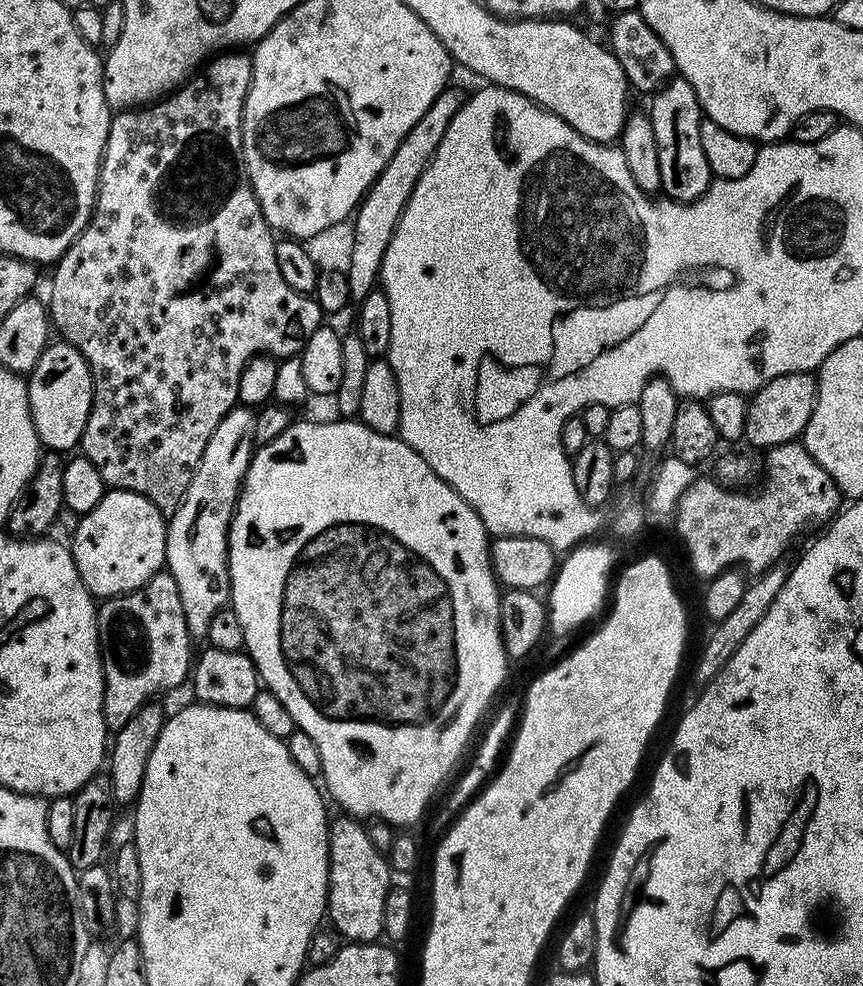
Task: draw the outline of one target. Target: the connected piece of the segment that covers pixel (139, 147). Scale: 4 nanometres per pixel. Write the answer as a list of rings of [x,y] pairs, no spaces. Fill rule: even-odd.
[[[228,50],[209,59],[175,92],[145,107],[120,110],[113,115],[100,163],[100,183],[96,189],[92,217],[76,241],[56,261],[52,293],[46,296],[51,327],[60,331],[61,341],[73,344],[81,352],[92,375],[92,405],[86,418],[86,430],[82,430],[79,451],[87,460],[94,462],[94,470],[102,474],[102,482],[109,489],[142,494],[142,498],[149,500],[159,512],[165,514],[175,512],[180,505],[190,486],[190,478],[194,478],[202,450],[206,450],[206,442],[210,442],[210,434],[218,430],[218,422],[226,418],[228,411],[237,407],[240,399],[238,382],[246,362],[250,362],[253,356],[295,356],[304,351],[310,334],[322,327],[322,311],[318,301],[311,295],[286,286],[286,278],[282,278],[278,270],[277,237],[262,214],[244,165],[242,118],[251,84],[251,55],[244,50]]]

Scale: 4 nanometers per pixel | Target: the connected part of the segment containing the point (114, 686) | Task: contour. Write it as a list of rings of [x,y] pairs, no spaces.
[[[161,570],[138,590],[109,596],[99,605],[96,629],[104,667],[104,721],[109,730],[126,726],[140,707],[159,692],[168,692],[189,679],[194,667],[194,641],[186,626],[178,582]]]

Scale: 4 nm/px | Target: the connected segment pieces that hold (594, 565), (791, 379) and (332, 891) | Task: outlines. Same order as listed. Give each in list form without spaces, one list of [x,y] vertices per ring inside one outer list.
[[[581,542],[577,544],[559,561],[550,581],[550,587],[547,589],[549,592],[548,596],[546,595],[548,610],[546,648],[548,644],[548,652],[552,658],[565,655],[573,647],[574,641],[577,639],[576,631],[587,620],[594,619],[596,615],[599,617],[609,599],[610,580],[608,584],[608,575],[611,574],[612,567],[616,564],[616,552],[608,544],[592,543]]]
[[[795,372],[774,378],[766,382],[756,392],[751,393],[746,410],[746,430],[744,440],[752,443],[759,450],[767,450],[774,446],[782,446],[791,440],[799,441],[806,430],[806,422],[810,422],[810,414],[814,414],[816,405],[816,378],[811,372]]]
[[[347,814],[331,821],[328,830],[328,910],[327,919],[348,942],[367,944],[376,942],[384,936],[384,915],[386,914],[386,894],[393,887],[394,872],[389,867],[389,857],[374,850],[373,843],[367,838],[366,827],[359,819]]]

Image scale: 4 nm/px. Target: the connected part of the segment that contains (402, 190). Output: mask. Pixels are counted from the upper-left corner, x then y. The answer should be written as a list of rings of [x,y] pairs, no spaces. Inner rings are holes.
[[[455,86],[444,88],[438,98],[430,104],[430,108],[422,114],[422,118],[411,127],[406,138],[398,146],[398,150],[391,156],[390,162],[379,174],[379,178],[366,191],[364,199],[360,202],[354,214],[352,225],[354,227],[354,249],[352,262],[345,271],[350,299],[359,304],[372,292],[379,281],[382,258],[385,257],[386,246],[389,245],[397,222],[404,212],[405,204],[417,185],[418,178],[425,172],[426,166],[437,152],[438,146],[445,137],[446,130],[466,99],[465,92]]]

